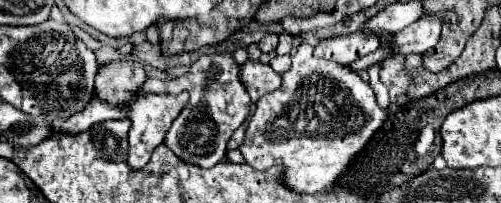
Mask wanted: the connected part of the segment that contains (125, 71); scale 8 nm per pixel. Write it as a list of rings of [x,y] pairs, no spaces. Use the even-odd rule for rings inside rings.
[[[111,61],[99,65],[99,75],[95,77],[95,91],[99,99],[125,105],[131,101],[131,95],[143,85],[145,67],[135,61]]]

